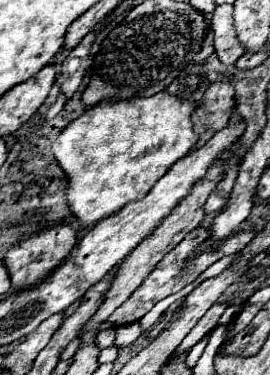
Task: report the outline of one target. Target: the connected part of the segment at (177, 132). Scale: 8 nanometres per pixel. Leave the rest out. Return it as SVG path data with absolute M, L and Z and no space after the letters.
M167 91L133 101L103 99L103 103L87 109L81 117L71 121L61 131L61 135L53 141L53 155L67 173L67 199L79 227L91 227L103 217L119 211L129 201L145 197L149 189L163 177L163 173L167 173L175 161L179 161L193 149L193 145L199 141L199 135L193 131L191 121L195 107L199 107L195 101L179 99L175 95L169 95Z

